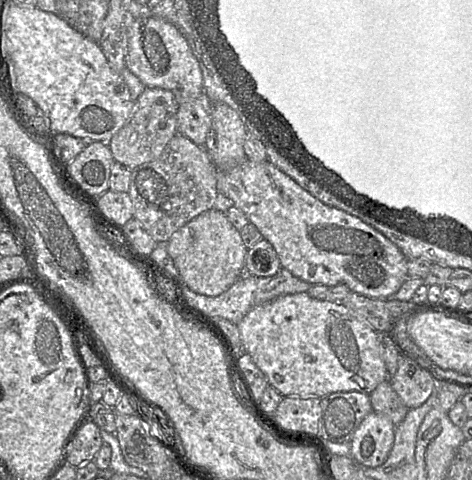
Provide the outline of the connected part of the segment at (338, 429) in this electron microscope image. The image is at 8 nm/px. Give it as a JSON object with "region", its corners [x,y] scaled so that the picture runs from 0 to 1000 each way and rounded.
{"region":[[[712,817],[680,829],[682,867],[672,908],[684,919],[742,921],[767,875],[790,856],[780,821]]]}

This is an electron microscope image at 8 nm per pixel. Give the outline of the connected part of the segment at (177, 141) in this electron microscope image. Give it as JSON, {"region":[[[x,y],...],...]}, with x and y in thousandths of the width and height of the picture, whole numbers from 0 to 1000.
{"region":[[[375,273],[335,331],[305,340],[278,358],[271,402],[284,454],[331,504],[356,504],[377,477],[426,444],[451,435],[462,406],[460,356],[439,315]]]}

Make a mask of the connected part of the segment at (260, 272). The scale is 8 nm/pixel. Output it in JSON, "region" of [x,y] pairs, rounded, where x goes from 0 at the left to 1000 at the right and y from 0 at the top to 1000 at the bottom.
{"region":[[[555,498],[523,521],[519,569],[544,577],[574,577],[595,560],[593,542],[576,510]]]}

